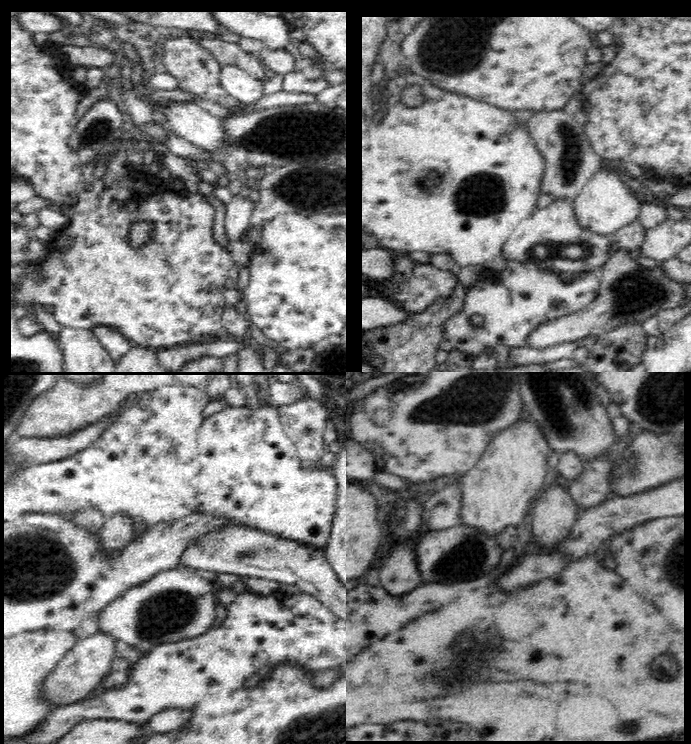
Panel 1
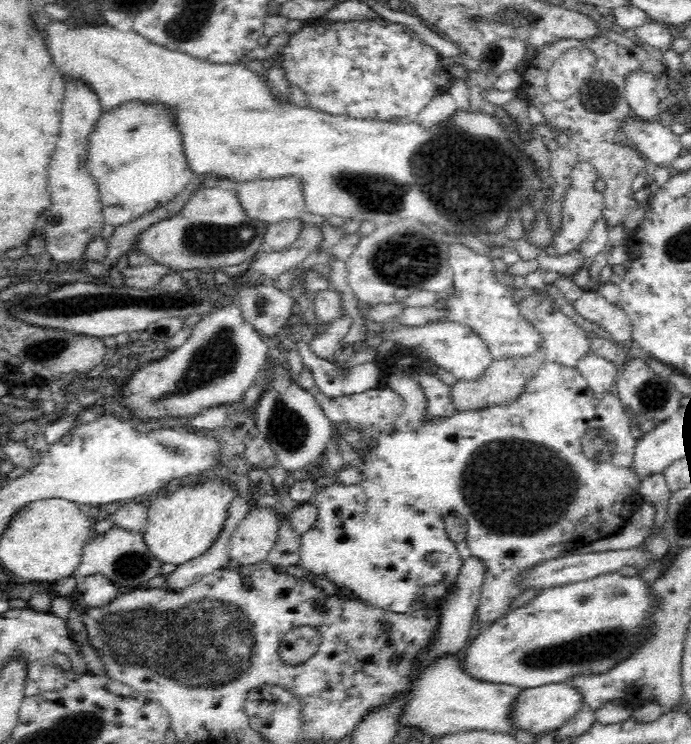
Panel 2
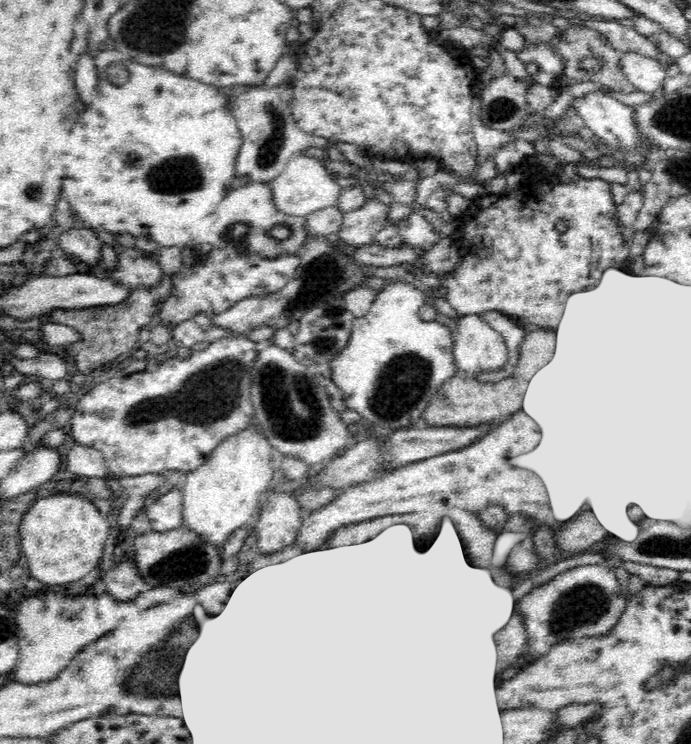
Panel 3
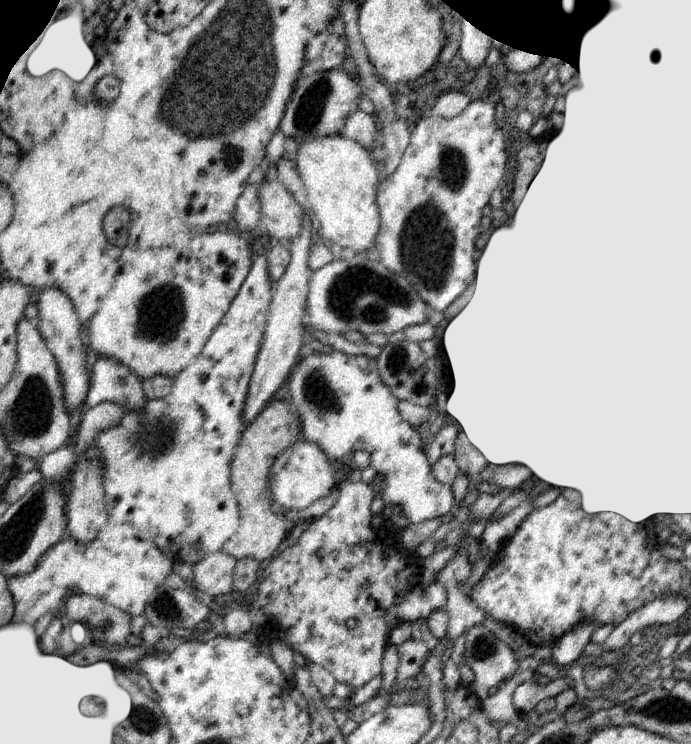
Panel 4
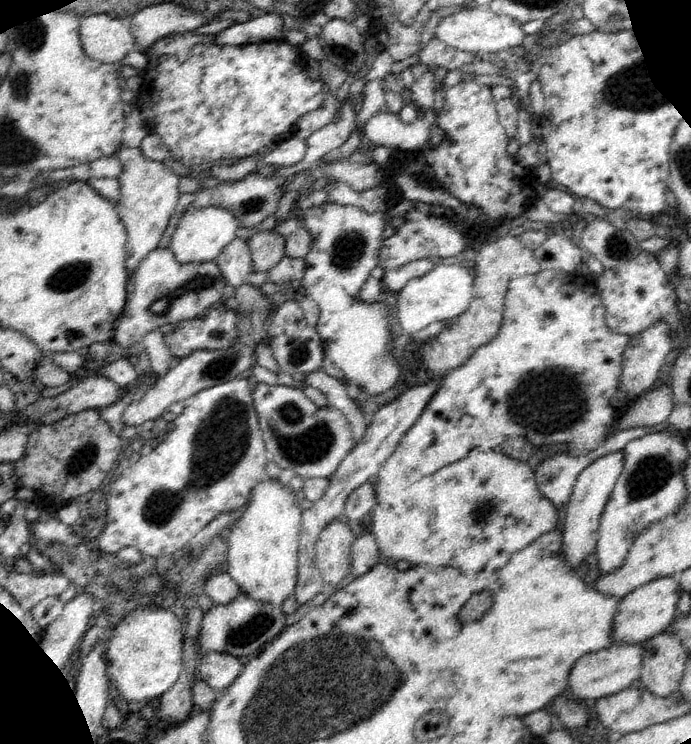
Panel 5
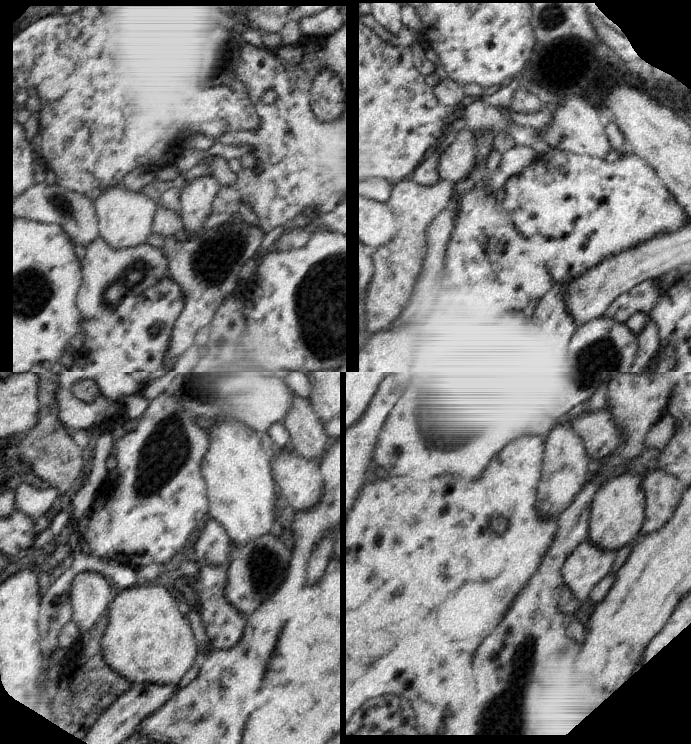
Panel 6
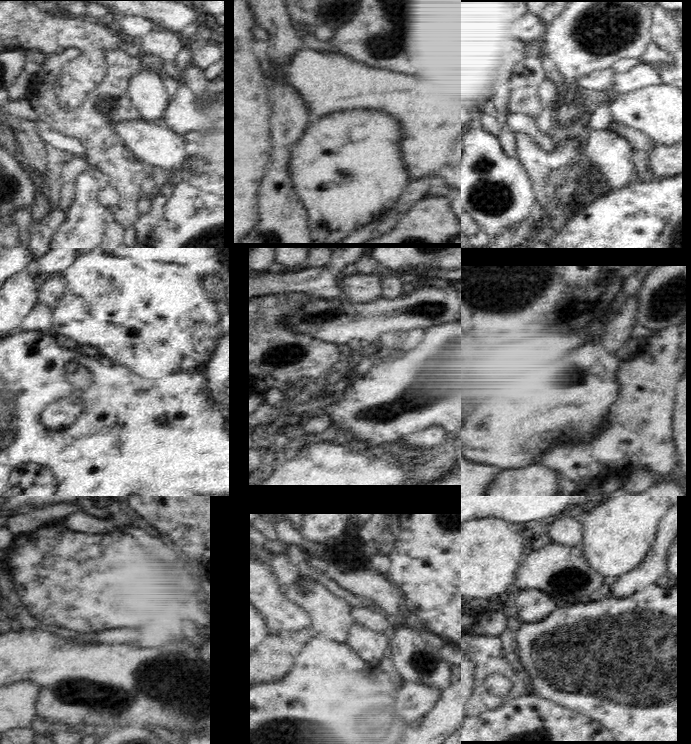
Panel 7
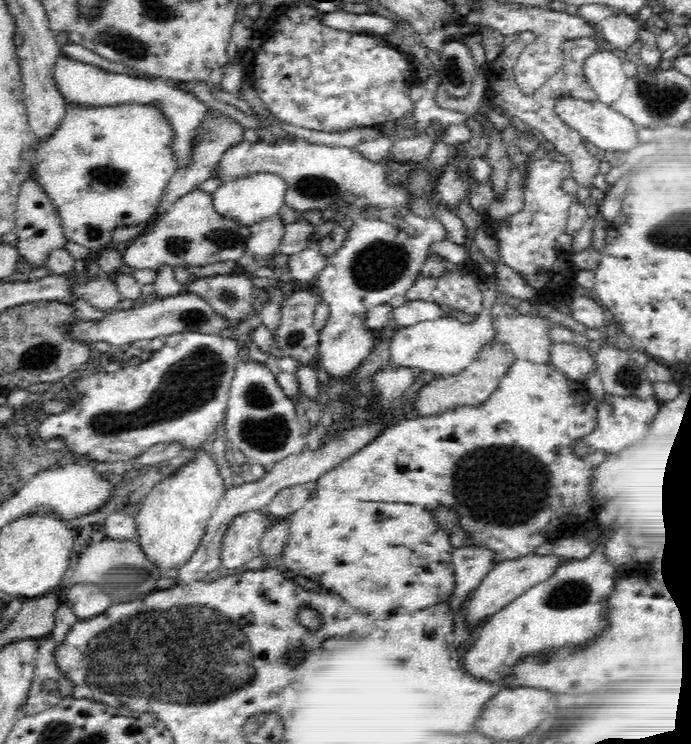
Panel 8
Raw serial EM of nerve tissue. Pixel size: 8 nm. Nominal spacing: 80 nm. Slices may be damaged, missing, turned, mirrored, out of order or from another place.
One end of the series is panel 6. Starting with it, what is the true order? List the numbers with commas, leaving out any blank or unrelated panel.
6, 1, 3, 4, 5, 8, 7, 2

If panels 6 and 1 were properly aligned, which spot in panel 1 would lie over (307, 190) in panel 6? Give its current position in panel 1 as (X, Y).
(66, 293)

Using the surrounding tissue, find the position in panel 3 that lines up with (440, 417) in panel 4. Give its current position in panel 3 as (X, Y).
(345, 277)

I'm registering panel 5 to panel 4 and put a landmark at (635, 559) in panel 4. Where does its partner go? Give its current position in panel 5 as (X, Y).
(173, 74)

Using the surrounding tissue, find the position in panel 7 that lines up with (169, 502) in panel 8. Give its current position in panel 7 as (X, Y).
(617, 506)

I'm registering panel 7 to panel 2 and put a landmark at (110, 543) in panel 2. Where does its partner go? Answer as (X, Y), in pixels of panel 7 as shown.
(545, 561)

